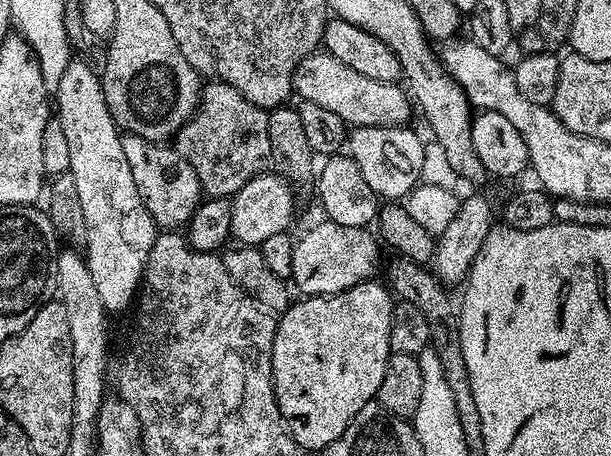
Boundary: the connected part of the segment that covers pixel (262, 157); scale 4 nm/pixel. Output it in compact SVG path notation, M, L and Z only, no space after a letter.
M208 80L202 86L199 107L191 120L181 126L173 138L173 147L193 167L204 194L212 197L234 197L249 179L258 177L271 160L268 110L257 107L229 83Z

